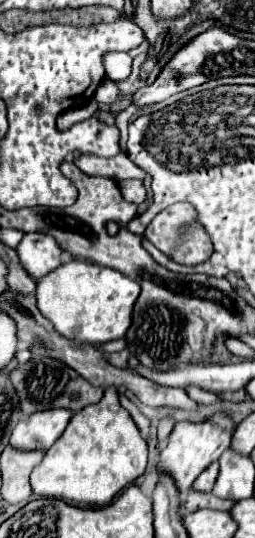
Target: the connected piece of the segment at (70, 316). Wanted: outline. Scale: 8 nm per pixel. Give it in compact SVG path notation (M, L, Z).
M72 260L52 270L44 278L36 280L38 310L54 324L54 328L66 338L104 344L124 338L132 324L134 302L140 296L140 284L126 278L122 272L104 268L88 260Z

